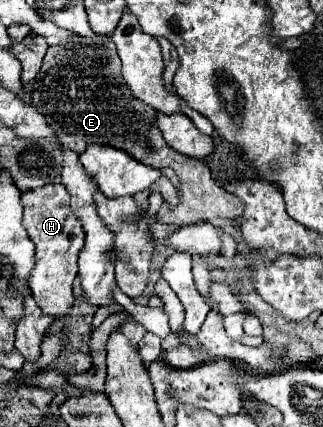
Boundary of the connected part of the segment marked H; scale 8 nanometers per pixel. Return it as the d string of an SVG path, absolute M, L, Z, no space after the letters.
M46 184L42 188L22 194L22 206L24 206L22 224L28 232L28 238L36 246L36 254L34 254L36 266L28 282L38 308L52 318L64 318L72 310L72 302L74 302L72 282L78 272L76 260L78 260L78 252L84 246L84 228L70 212L68 204L70 204L70 196L62 188L62 184Z

